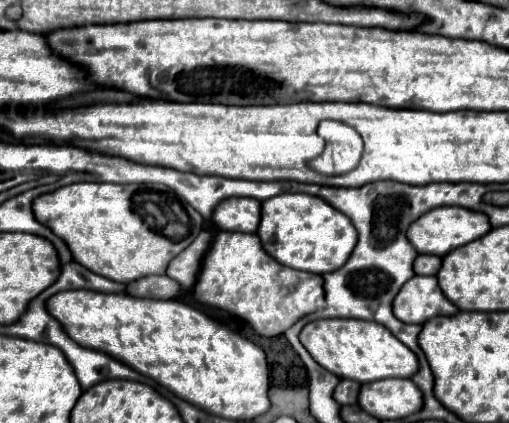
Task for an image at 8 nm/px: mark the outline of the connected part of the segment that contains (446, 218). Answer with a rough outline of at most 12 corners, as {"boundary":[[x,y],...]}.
{"boundary":[[440,206],[410,226],[420,254],[450,250],[492,230],[484,212]]}

